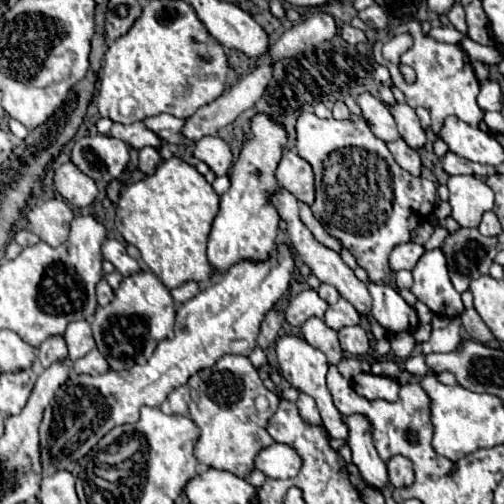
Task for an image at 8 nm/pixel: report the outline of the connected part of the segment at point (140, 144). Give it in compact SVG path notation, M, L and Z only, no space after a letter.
M143 121L141 123L131 123L131 125L115 123L111 127L111 137L125 141L131 149L137 149L137 151L141 151L143 147L153 147L153 149L161 147L161 139L153 131L149 131L143 125Z

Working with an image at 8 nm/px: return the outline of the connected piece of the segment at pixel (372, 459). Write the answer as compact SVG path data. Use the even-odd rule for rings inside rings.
M347 415L343 423L349 429L349 447L353 451L353 463L359 467L361 477L375 489L381 489L387 483L387 467L377 455L371 435L371 423L365 415Z

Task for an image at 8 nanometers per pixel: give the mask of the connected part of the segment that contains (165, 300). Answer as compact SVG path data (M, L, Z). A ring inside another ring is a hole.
M143 269L123 277L121 285L115 289L113 301L107 307L95 311L91 329L97 349L103 353L103 357L107 357L109 367L129 369L135 363L145 363L161 339L173 337L173 323L175 301L169 289L165 289L155 273Z

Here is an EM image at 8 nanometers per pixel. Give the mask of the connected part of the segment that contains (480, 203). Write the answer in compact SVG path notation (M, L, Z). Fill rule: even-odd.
M473 175L449 177L451 217L461 227L479 227L483 213L493 209L493 191Z

